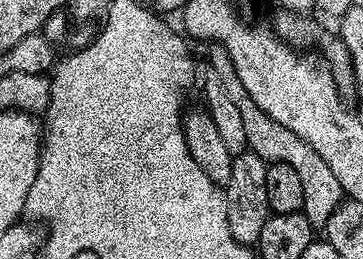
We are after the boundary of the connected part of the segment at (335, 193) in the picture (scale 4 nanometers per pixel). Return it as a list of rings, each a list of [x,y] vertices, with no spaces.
[[[212,44],[207,47],[207,50],[208,62],[212,65],[211,73],[216,74],[218,80],[222,80],[222,88],[226,88],[230,100],[234,100],[238,113],[242,115],[248,150],[258,155],[263,162],[290,164],[290,168],[294,168],[294,172],[298,172],[304,201],[302,213],[312,221],[313,227],[323,228],[330,220],[332,213],[346,198],[342,184],[338,184],[338,176],[334,176],[330,164],[326,164],[326,160],[322,160],[322,156],[318,156],[318,152],[314,152],[314,148],[310,148],[310,144],[306,144],[306,140],[294,136],[294,132],[290,132],[290,128],[282,128],[282,124],[278,124],[278,120],[270,120],[270,116],[266,116],[266,112],[262,112],[262,108],[258,108],[258,104],[254,104],[254,100],[250,100],[250,92],[246,92],[246,88],[242,88],[242,80],[238,80],[238,72],[234,72],[234,60],[230,60],[230,52],[226,52],[224,46]]]

